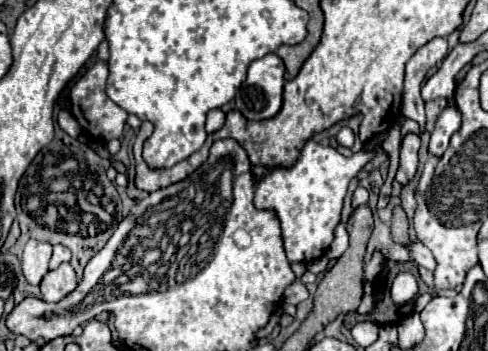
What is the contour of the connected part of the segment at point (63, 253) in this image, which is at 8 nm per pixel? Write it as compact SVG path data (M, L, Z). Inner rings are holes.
M54 245L54 255L52 255L52 259L50 259L50 267L52 269L56 269L60 263L64 263L64 261L70 261L70 251L68 251L68 247L64 247L64 245Z

